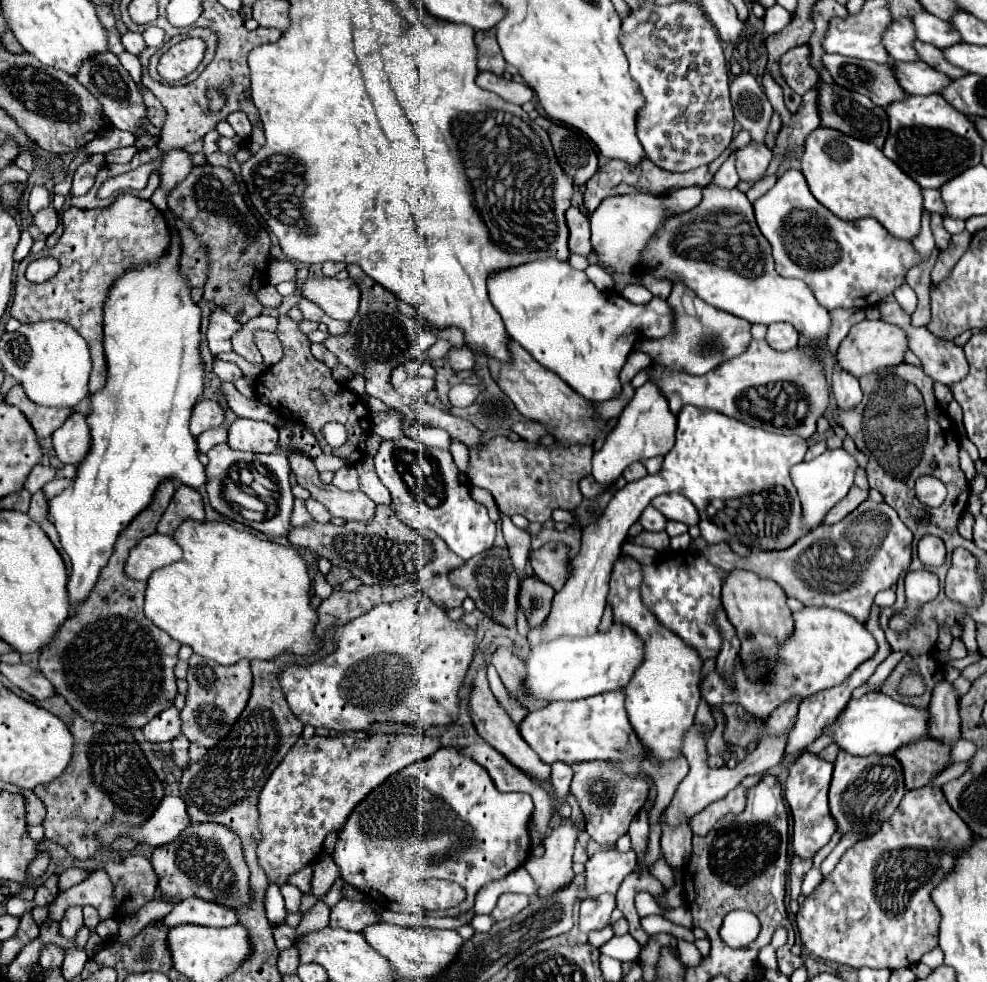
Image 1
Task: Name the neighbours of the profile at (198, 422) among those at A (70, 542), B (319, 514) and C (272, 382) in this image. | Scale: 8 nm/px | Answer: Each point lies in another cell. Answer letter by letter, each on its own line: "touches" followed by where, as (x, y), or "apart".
A: touches (189, 420)
B: apart
C: apart

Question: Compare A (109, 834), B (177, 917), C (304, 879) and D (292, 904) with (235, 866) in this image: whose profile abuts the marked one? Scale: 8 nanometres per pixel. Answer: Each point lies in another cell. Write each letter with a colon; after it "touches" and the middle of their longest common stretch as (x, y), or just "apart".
A: touches (174, 839)
B: touches (207, 901)
C: apart
D: apart

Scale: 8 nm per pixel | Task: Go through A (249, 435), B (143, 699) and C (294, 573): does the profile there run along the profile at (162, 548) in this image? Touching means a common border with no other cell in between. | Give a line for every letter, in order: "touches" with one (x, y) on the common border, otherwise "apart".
A: apart
B: touches (127, 558)
C: touches (174, 561)

